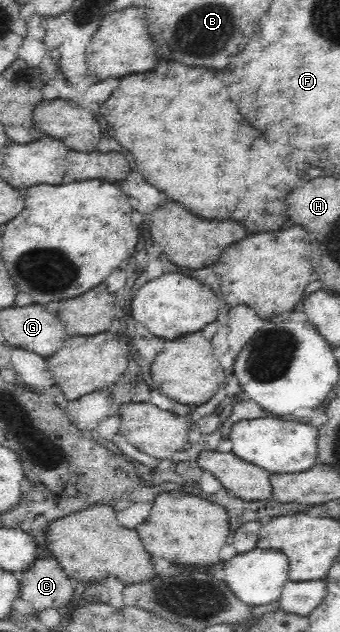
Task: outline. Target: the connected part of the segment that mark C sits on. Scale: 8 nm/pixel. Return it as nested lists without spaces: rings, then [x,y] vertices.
[[[43,554],[33,563],[33,566],[29,567],[29,570],[24,570],[22,580],[19,582],[21,583],[21,598],[32,603],[32,607],[38,612],[51,607],[56,609],[64,607],[70,602],[74,593],[70,578],[51,554]]]

